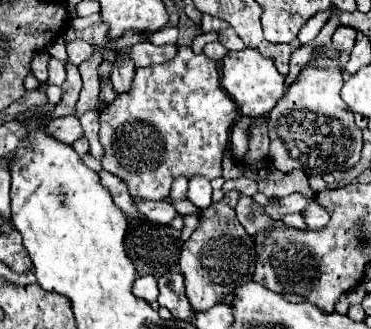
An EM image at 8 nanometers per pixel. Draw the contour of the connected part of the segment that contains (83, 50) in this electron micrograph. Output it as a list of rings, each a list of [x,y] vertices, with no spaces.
[[[76,38],[76,40],[66,42],[66,52],[68,52],[68,60],[70,60],[70,62],[82,64],[82,62],[88,60],[88,56],[92,54],[92,46],[90,46],[86,40]]]

